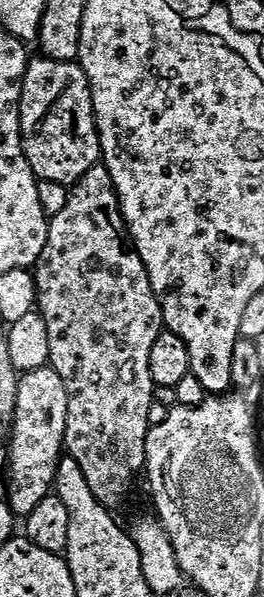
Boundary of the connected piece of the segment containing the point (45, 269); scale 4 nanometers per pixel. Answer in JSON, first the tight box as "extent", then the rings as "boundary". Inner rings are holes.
{"extent":[33,162,165,510],"boundary":[[[101,162],[75,181],[65,210],[50,217],[49,223],[49,238],[33,271],[39,295],[37,310],[45,318],[45,326],[49,326],[49,366],[61,374],[69,398],[65,452],[81,466],[93,498],[106,508],[118,510],[130,498],[135,479],[140,479],[147,467],[145,446],[147,433],[152,429],[149,408],[157,399],[157,389],[149,374],[149,353],[153,351],[153,342],[165,331],[163,311],[145,262],[141,262],[141,254],[127,230],[113,178]]]}

